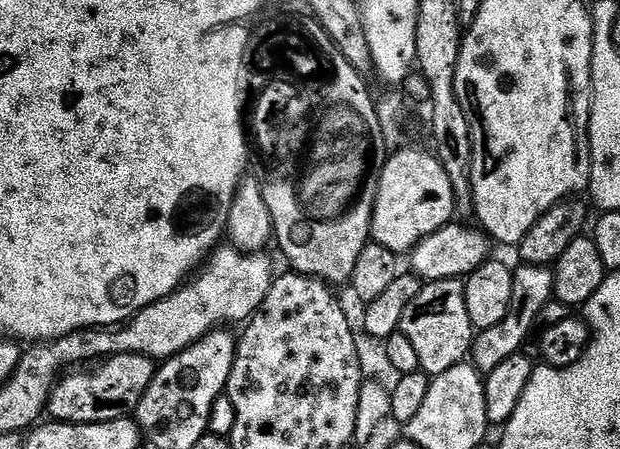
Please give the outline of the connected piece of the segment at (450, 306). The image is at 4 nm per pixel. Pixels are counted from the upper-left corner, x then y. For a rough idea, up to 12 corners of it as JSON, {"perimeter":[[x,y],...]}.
{"perimeter":[[464,281],[422,285],[403,312],[430,376],[466,361],[475,328]]}

